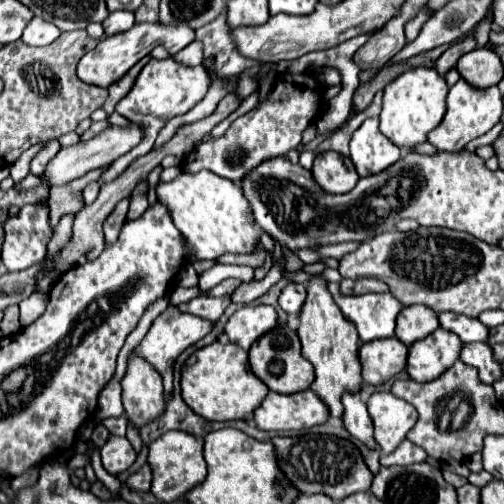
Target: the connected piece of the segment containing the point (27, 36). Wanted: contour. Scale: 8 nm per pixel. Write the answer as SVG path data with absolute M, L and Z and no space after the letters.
M35 16L35 20L31 20L31 24L25 28L21 40L29 46L47 46L55 42L59 36L61 36L61 30L55 24Z

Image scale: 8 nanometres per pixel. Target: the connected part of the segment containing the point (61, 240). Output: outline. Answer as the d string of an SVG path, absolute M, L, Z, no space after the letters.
M63 214L59 224L53 228L53 238L49 240L49 246L47 246L49 258L56 256L61 251L61 246L67 242L67 238L71 238L73 218L75 218L75 214Z

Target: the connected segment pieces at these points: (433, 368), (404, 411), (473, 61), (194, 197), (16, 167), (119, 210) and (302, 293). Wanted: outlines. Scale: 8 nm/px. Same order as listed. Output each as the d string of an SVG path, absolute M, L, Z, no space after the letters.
M443 328L433 330L427 338L413 342L407 350L407 374L417 382L429 382L443 374L459 358L461 340Z
M375 392L367 400L375 424L375 440L383 454L391 454L417 422L415 408L391 392Z
M487 46L463 54L457 62L457 70L461 78L475 88L495 86L503 78L503 64L499 56Z
M199 172L195 176L179 174L175 180L159 184L157 196L171 208L173 222L187 240L191 260L215 260L227 252L253 254L259 248L261 234L257 232L249 200L237 182L215 176L213 172Z
M41 142L31 146L31 148L26 150L16 162L9 166L10 176L13 178L14 184L18 184L30 174L30 162L35 154L43 148L44 144L45 142Z
M125 198L125 200L121 200L117 206L115 206L115 210L109 214L109 218L105 220L105 242L107 244L113 244L115 240L117 240L117 236L119 236L119 230L121 230L121 226L125 224L125 218L127 218L127 208L129 208L129 200Z
M289 284L281 296L279 296L279 306L289 314L289 316L299 316L303 302L307 298L307 290L303 284Z

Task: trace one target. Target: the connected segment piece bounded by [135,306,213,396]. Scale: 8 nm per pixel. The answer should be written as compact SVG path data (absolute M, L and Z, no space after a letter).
M169 306L161 316L157 316L149 328L149 332L145 334L145 338L135 346L135 354L143 360L147 360L163 378L163 386L165 386L165 396L171 394L173 390L173 364L177 360L177 356L189 348L191 344L195 344L197 340L201 340L203 336L207 336L213 328L213 322L191 316L191 314L183 314L179 308Z

